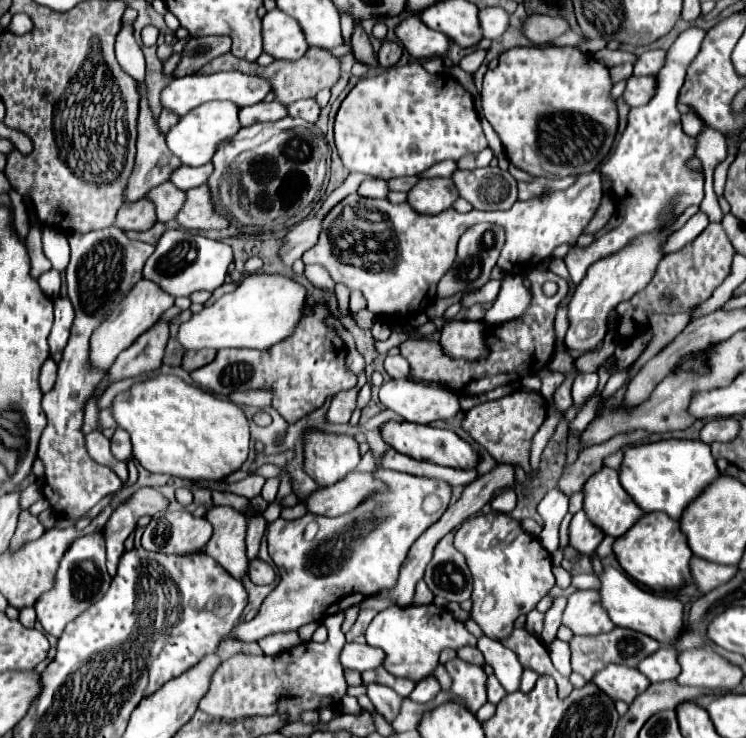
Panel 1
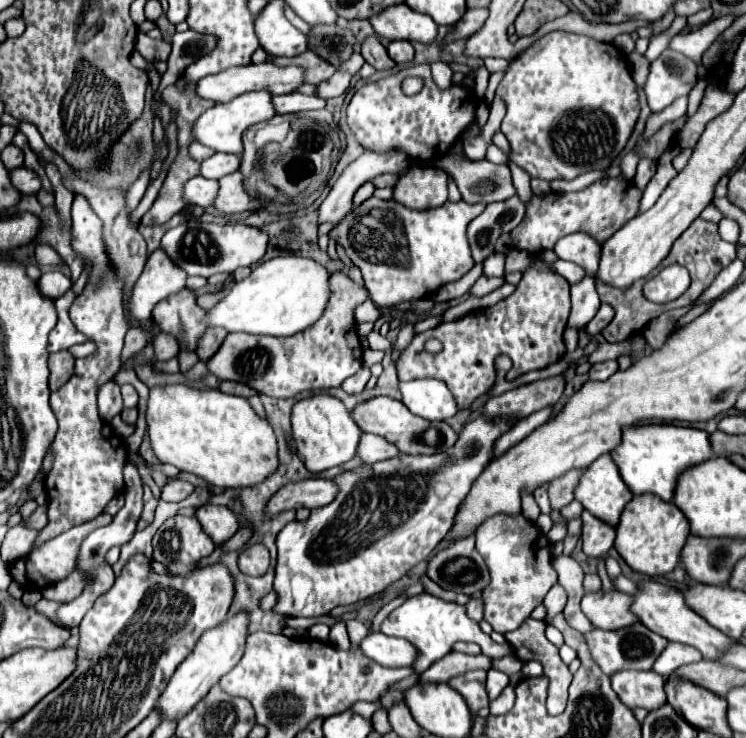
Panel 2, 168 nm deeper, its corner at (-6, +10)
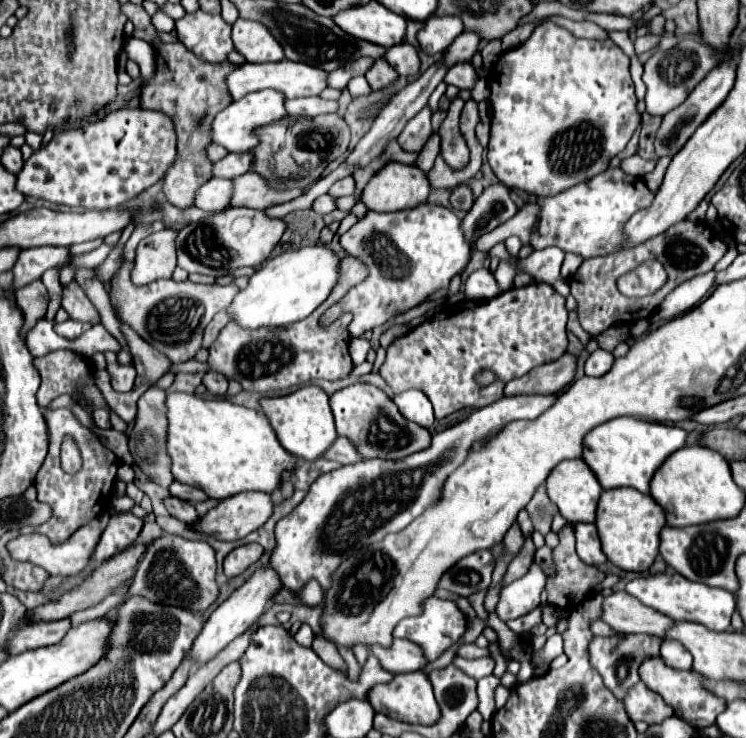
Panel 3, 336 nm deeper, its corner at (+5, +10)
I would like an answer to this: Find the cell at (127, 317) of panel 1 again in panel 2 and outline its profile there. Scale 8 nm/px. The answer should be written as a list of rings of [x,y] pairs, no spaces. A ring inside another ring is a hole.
[[[160,248],[154,250],[148,256],[144,272],[136,280],[128,298],[128,326],[134,322],[150,320],[154,306],[170,294],[180,292],[182,288],[186,288],[186,272],[182,268],[176,268],[172,260],[160,252]]]

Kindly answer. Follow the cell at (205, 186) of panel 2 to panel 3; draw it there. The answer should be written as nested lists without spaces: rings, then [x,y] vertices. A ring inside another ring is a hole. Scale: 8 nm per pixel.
[[[211,178],[195,198],[195,206],[205,210],[205,212],[215,212],[215,210],[225,210],[229,208],[233,196],[233,180],[225,178]]]

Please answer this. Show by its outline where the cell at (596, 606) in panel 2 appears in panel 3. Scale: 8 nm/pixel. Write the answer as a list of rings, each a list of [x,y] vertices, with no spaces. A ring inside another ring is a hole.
[[[613,592],[603,602],[603,620],[621,634],[653,634],[665,638],[665,632],[673,628],[673,620],[645,604],[627,592]]]

